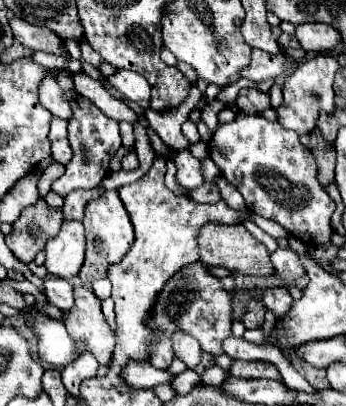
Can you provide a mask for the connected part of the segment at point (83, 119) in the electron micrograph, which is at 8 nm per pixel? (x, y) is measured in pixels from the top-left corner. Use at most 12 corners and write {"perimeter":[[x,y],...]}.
{"perimeter":[[55,69],[69,99],[73,157],[51,189],[91,189],[121,145],[117,121],[77,93],[73,73]]}

